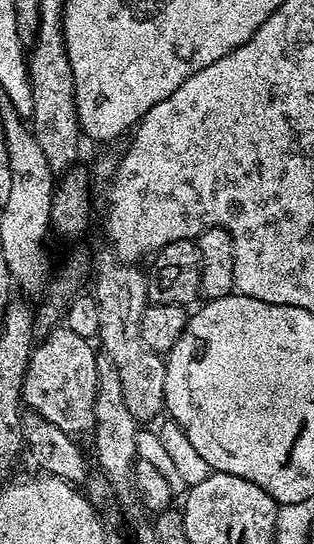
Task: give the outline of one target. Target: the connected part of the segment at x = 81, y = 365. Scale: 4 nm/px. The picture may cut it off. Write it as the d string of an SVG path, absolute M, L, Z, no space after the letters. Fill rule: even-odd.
M53 327L45 338L34 344L29 354L29 366L25 369L25 382L21 384L24 404L38 413L47 423L55 423L59 431L70 435L88 434L95 419L95 395L97 394L98 350L92 349L90 338L75 335L64 327Z

